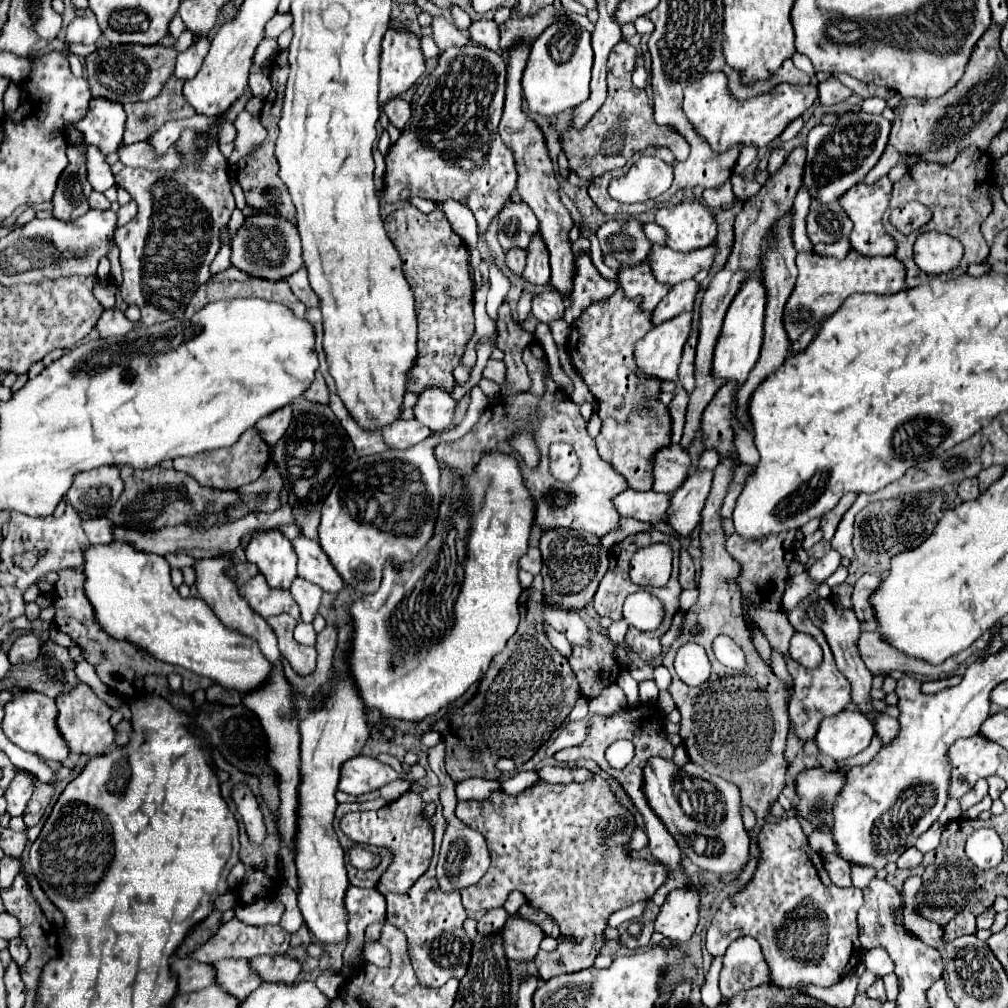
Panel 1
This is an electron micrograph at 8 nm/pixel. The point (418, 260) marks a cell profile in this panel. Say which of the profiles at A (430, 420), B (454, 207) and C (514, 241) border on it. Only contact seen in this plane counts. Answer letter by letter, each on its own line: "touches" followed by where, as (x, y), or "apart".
A: touches (435, 387)
B: touches (453, 228)
C: apart

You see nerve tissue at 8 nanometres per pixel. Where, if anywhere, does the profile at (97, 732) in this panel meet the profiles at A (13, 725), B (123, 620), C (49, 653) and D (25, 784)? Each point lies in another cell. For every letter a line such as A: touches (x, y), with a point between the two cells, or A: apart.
A: touches (58, 727)
B: apart
C: touches (68, 690)
D: apart

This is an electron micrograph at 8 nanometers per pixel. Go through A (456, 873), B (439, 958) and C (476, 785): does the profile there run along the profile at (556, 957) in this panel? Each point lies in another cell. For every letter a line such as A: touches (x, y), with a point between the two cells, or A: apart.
A: touches (483, 837)
B: touches (462, 903)
C: touches (481, 799)

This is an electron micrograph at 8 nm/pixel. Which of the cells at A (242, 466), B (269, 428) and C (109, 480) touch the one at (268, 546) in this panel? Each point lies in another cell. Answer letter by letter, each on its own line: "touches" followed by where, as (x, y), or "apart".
A: apart
B: apart
C: apart

